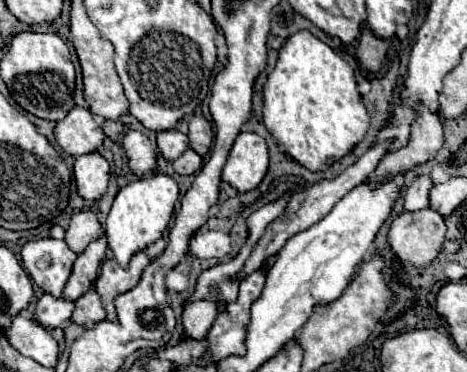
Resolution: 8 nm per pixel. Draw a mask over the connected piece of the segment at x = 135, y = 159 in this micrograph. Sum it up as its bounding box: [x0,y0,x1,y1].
[125,130,155,174]

